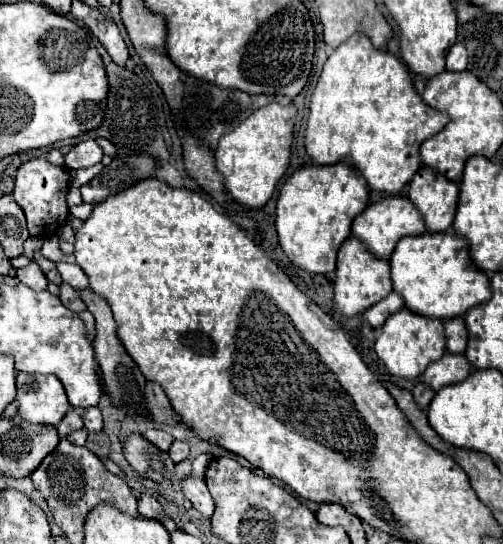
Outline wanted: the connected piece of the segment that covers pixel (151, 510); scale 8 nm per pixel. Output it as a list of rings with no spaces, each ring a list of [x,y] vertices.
[[[142,496],[142,498],[138,500],[138,512],[140,512],[140,516],[144,516],[144,518],[156,520],[160,514],[164,514],[164,508],[162,508],[162,504],[160,504],[154,496]]]

